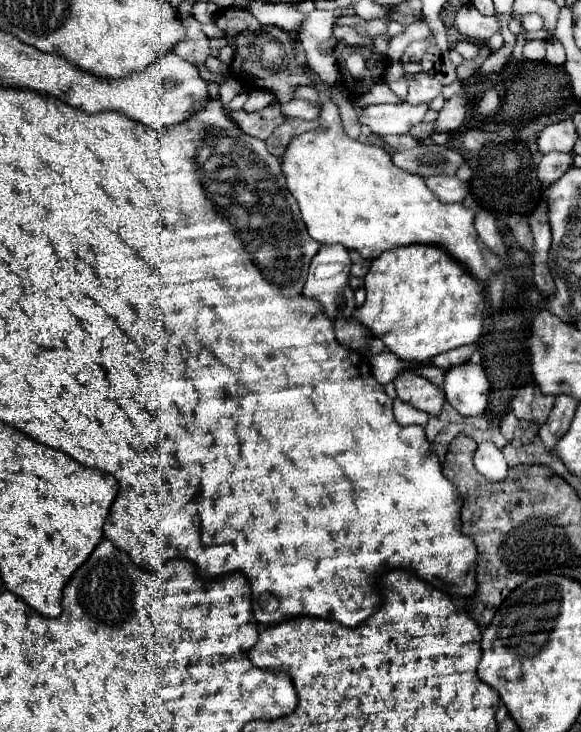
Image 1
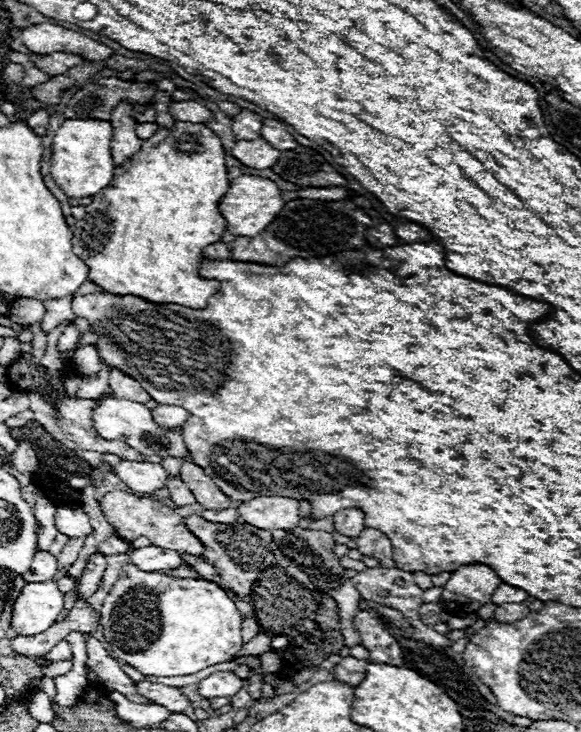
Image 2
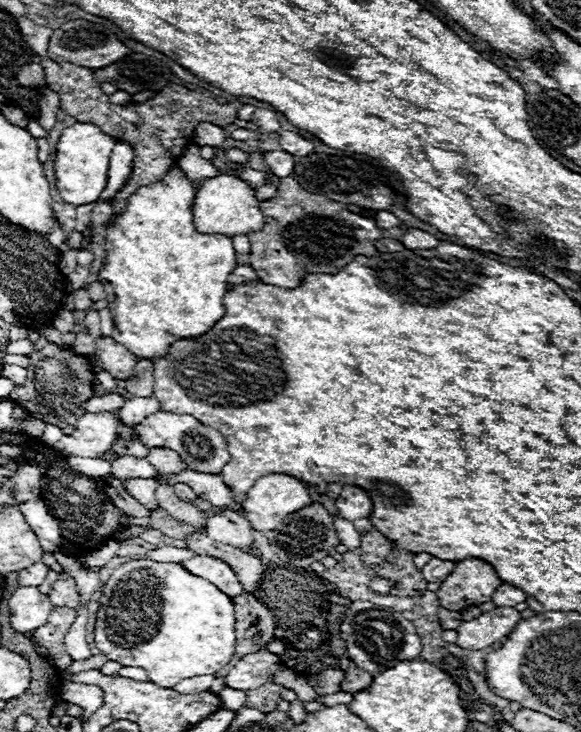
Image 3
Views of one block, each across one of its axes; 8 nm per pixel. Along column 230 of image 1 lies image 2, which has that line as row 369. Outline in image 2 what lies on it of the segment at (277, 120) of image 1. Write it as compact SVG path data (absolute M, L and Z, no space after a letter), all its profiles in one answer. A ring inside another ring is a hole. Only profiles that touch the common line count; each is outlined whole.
M118 368L110 370L110 390L114 396L122 396L126 400L138 400L142 404L146 404L150 400L148 392L134 378L126 376Z

